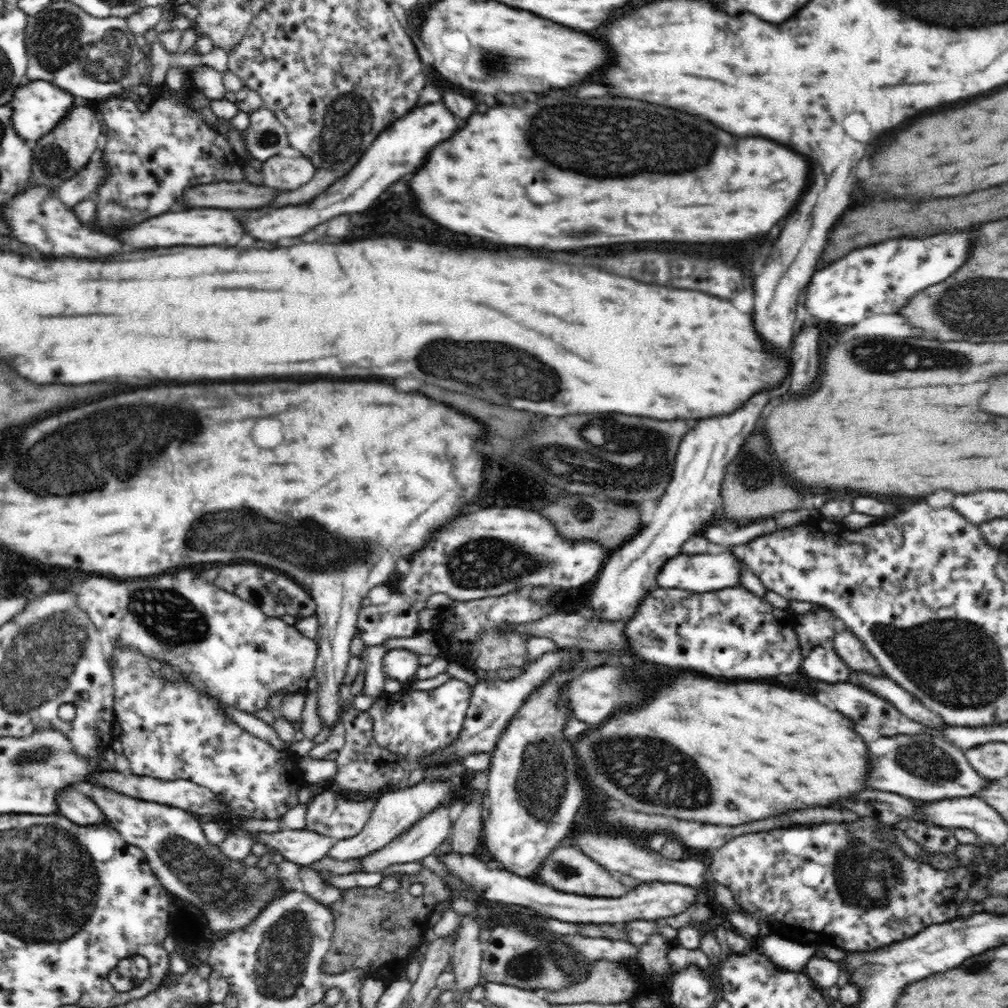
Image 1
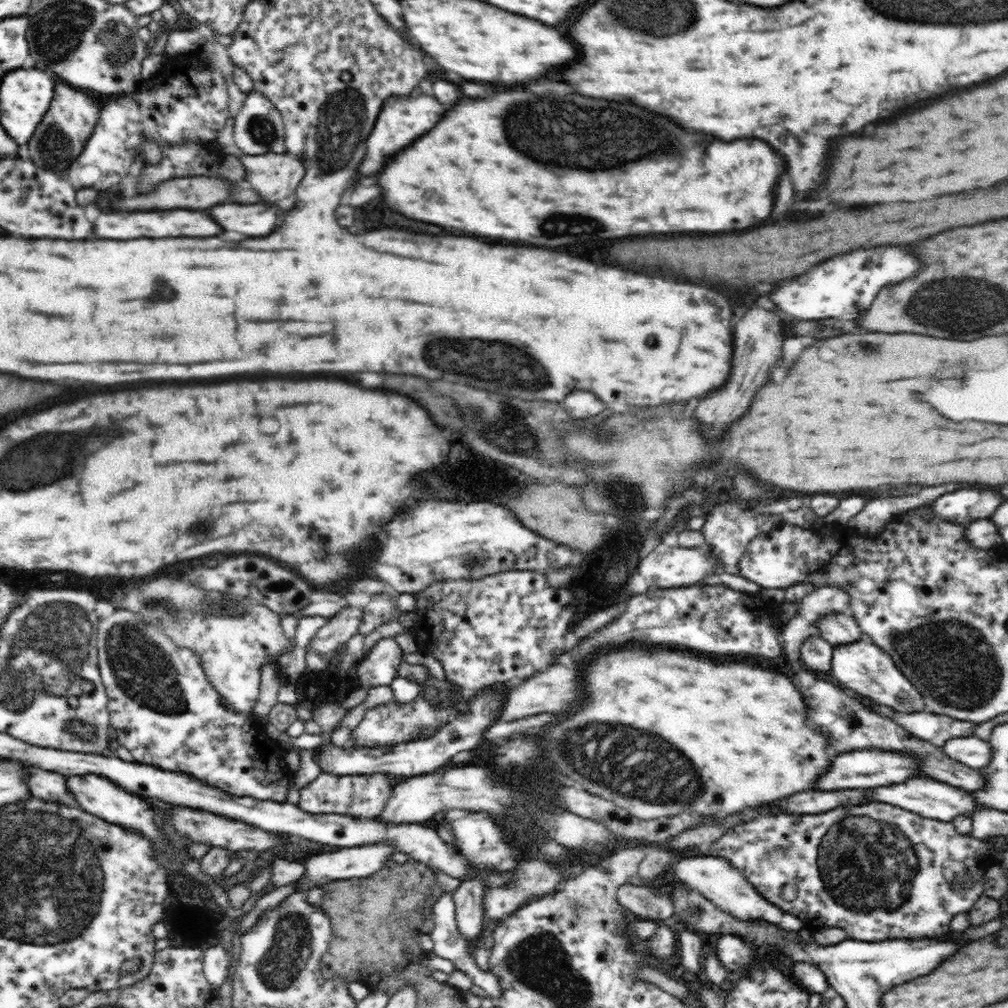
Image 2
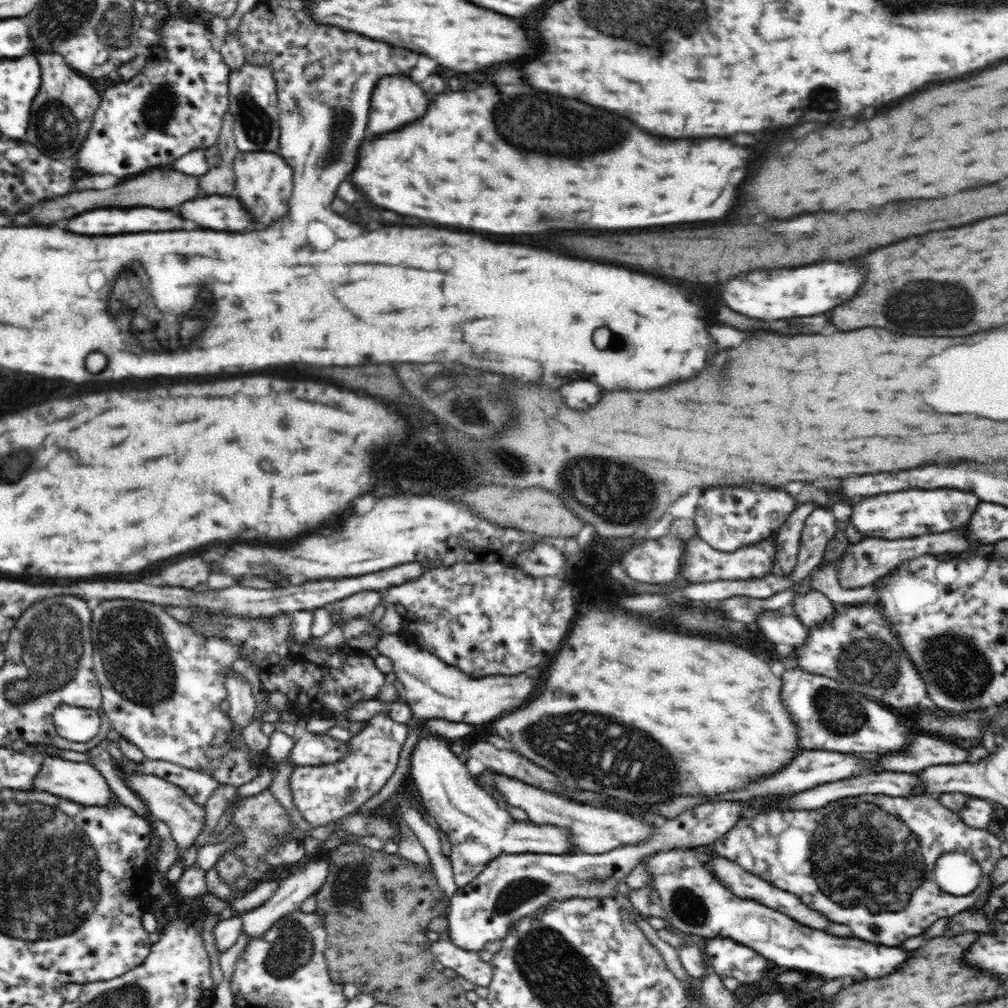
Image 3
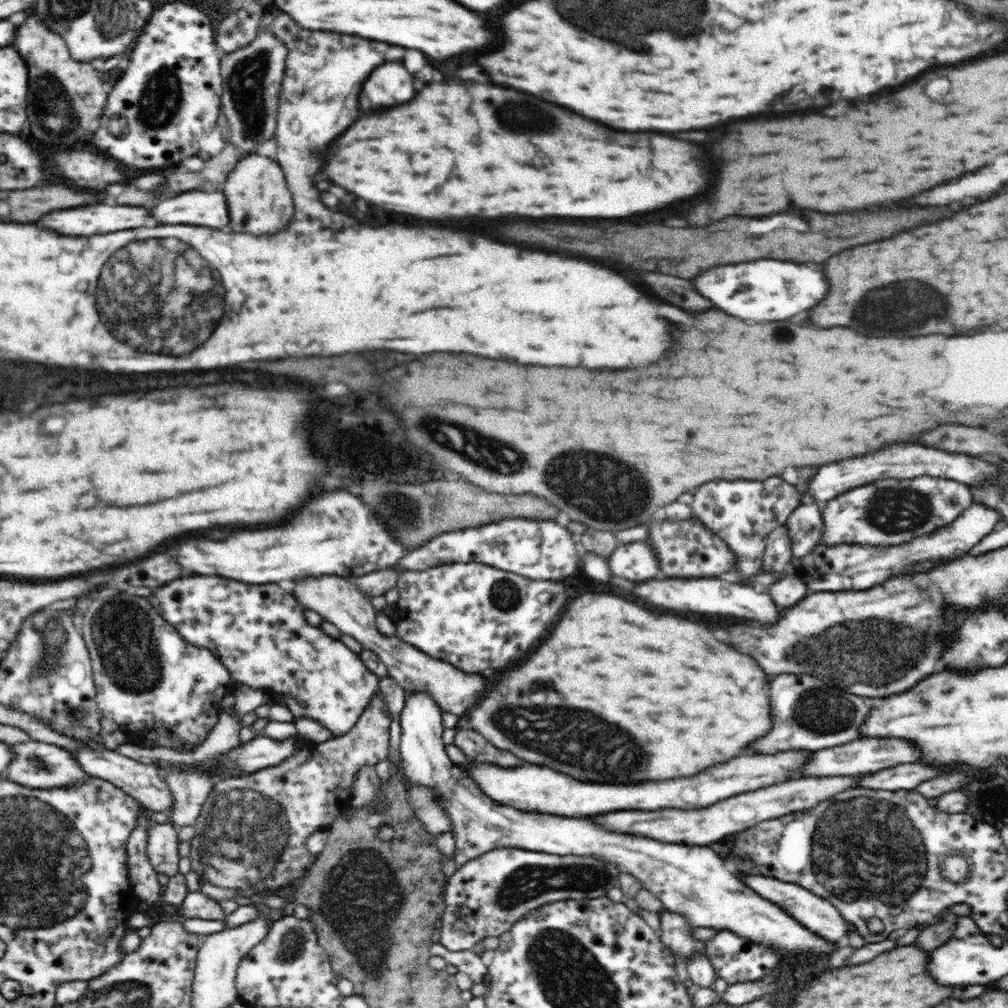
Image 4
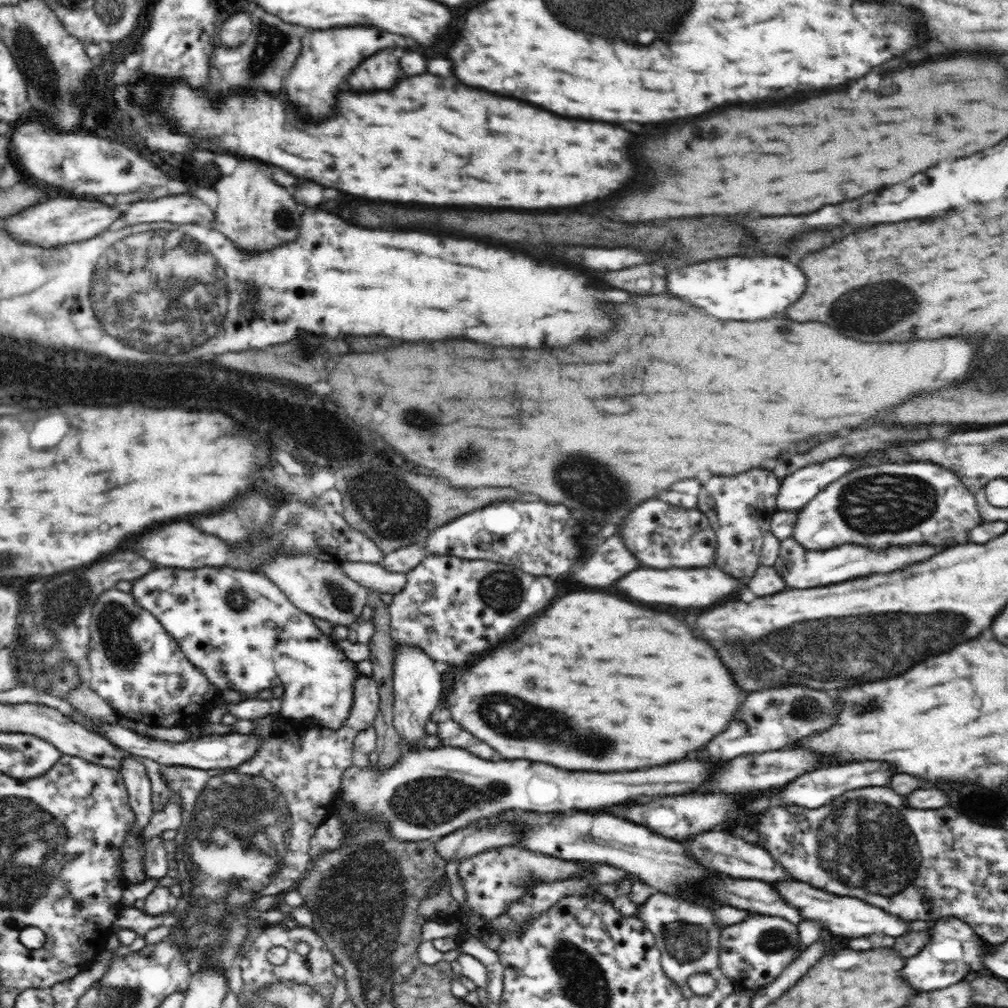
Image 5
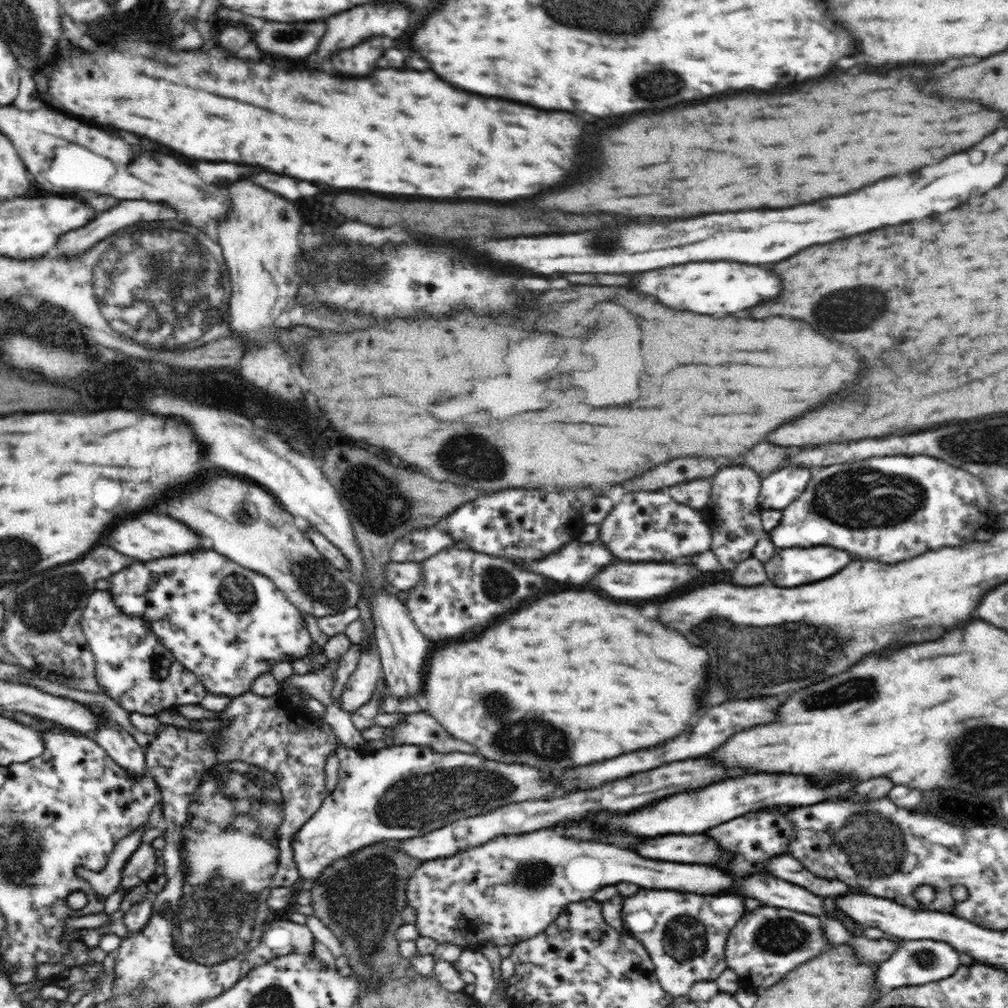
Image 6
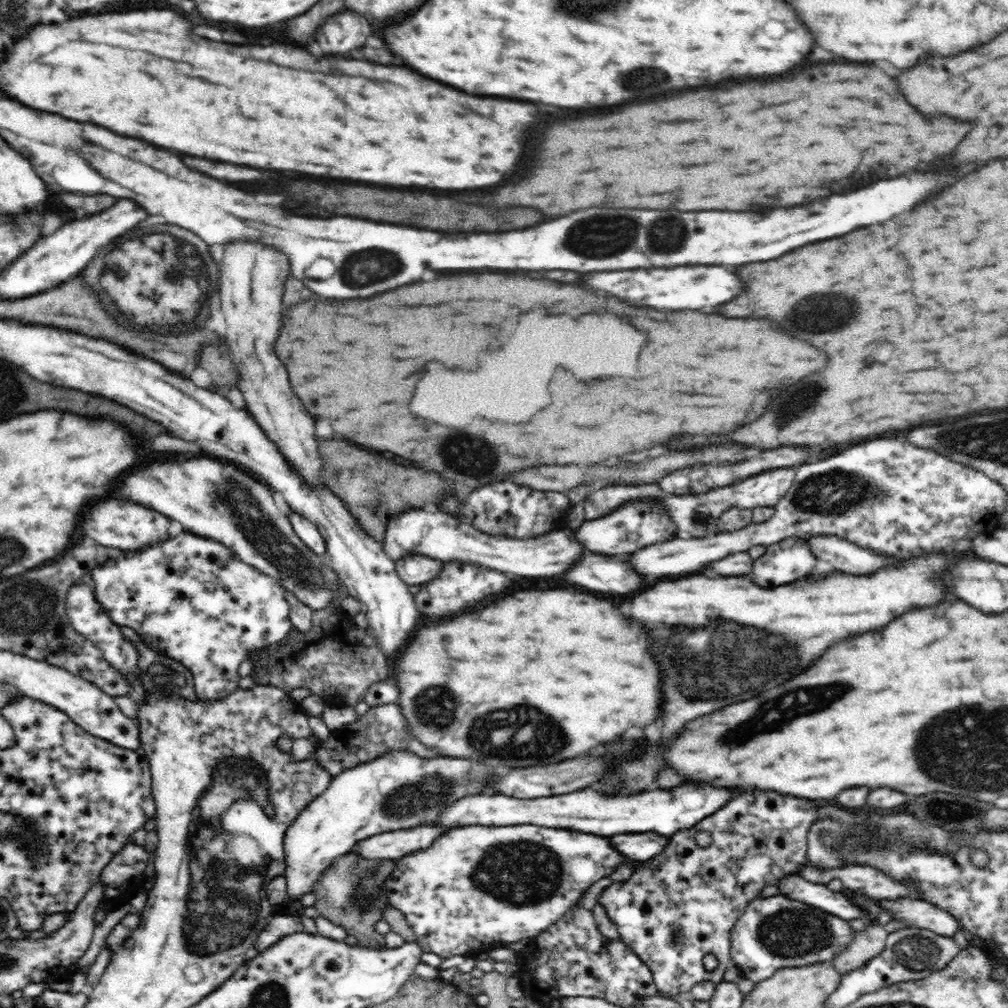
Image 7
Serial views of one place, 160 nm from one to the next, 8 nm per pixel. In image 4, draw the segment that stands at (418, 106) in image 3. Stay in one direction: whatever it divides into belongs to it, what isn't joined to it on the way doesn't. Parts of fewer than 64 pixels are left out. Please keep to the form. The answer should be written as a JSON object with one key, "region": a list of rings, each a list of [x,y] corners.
{"region":[[[398,62],[384,64],[376,68],[372,76],[364,82],[360,92],[360,106],[364,114],[374,114],[396,104],[406,104],[416,96],[412,74],[406,72]]]}

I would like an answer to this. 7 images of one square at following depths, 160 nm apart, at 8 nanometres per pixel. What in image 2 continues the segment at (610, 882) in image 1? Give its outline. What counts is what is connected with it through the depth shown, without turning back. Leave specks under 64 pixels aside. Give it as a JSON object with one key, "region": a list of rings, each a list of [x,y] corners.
{"region":[[[630,883],[620,886],[617,890],[617,902],[627,911],[632,913],[632,917],[640,916],[642,919],[650,919],[660,923],[667,918],[674,916],[674,903],[667,892],[656,891],[655,886],[645,884],[643,886],[633,886]]]}

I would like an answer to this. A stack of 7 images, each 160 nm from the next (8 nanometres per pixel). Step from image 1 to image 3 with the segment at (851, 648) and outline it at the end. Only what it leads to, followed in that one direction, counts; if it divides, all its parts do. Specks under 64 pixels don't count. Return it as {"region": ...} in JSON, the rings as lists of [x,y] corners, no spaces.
{"region":[[[813,588],[805,594],[797,591],[789,610],[807,628],[822,627],[827,621],[832,621],[837,614],[837,608],[832,601]]]}

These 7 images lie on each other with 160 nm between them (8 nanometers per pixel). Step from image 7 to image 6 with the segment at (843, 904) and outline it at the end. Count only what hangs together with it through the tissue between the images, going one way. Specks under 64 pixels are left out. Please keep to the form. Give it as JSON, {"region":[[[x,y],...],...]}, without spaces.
{"region":[[[542,828],[536,832],[496,836],[486,844],[460,850],[454,856],[423,861],[414,870],[414,874],[410,876],[411,880],[406,885],[406,899],[408,899],[408,905],[417,912],[414,924],[419,928],[420,936],[434,939],[438,944],[452,942],[456,946],[473,950],[479,950],[487,942],[493,942],[497,947],[515,945],[546,930],[567,904],[592,899],[596,891],[603,887],[628,883],[644,889],[695,892],[696,894],[718,894],[718,892],[734,889],[737,894],[743,894],[745,898],[755,898],[764,906],[785,908],[818,917],[825,916],[822,912],[820,896],[769,873],[734,877],[720,867],[647,859],[638,854],[632,854],[630,850],[616,848],[613,844],[612,846],[592,844],[592,842],[578,844],[574,840],[562,838],[554,830],[558,829]]]}

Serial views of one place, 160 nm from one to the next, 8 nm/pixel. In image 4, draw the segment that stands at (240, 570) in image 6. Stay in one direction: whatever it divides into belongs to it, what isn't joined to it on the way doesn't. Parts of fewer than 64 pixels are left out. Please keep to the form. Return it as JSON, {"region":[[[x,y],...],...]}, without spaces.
{"region":[[[185,573],[182,578],[176,578],[164,586],[153,589],[154,594],[148,598],[152,607],[166,620],[166,623],[172,624],[176,631],[184,638],[184,641],[201,648],[208,648],[209,650],[220,659],[222,665],[230,672],[231,681],[234,684],[242,684],[250,686],[250,688],[268,688],[272,692],[273,702],[282,706],[287,706],[292,712],[295,719],[312,718],[324,725],[330,730],[334,738],[342,736],[352,730],[354,724],[360,714],[364,712],[364,708],[370,704],[370,700],[374,698],[376,690],[378,690],[379,677],[373,674],[364,663],[358,653],[354,653],[348,646],[345,646],[339,639],[326,635],[319,627],[308,625],[304,617],[304,609],[300,602],[294,598],[294,594],[284,591],[278,583],[274,584],[244,584],[237,580],[224,578],[222,576],[204,576],[196,574]]]}

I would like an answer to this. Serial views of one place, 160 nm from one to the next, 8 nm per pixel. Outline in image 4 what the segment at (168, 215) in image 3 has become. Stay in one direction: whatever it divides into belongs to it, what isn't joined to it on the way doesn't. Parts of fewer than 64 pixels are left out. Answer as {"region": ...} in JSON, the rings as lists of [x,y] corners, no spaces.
{"region":[[[96,204],[96,206],[84,206],[84,208],[72,208],[72,210],[54,210],[40,220],[36,225],[60,232],[64,236],[94,236],[94,234],[108,234],[118,230],[132,230],[142,226],[158,226],[158,222],[150,216],[148,208],[140,206],[108,206],[108,204]]]}

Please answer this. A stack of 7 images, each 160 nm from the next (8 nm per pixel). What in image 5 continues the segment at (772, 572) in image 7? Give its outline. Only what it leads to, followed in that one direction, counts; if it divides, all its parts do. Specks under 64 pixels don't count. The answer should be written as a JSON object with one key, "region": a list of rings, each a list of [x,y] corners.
{"region":[[[794,538],[781,540],[781,548],[774,562],[774,569],[784,577],[787,588],[804,589],[838,584],[854,578],[864,578],[868,574],[881,572],[894,572],[900,568],[906,568],[914,562],[922,562],[938,554],[940,550],[936,545],[904,545],[888,547],[887,549],[874,549],[862,545],[846,543],[829,549],[810,550],[804,548]]]}

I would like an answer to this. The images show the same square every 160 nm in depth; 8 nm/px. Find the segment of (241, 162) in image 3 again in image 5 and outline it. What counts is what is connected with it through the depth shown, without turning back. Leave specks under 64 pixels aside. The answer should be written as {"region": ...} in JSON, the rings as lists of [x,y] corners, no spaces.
{"region":[[[240,164],[232,176],[216,184],[220,204],[216,206],[216,230],[228,237],[242,251],[255,255],[287,242],[296,240],[301,210],[292,194],[272,180],[272,174],[258,164]]]}

